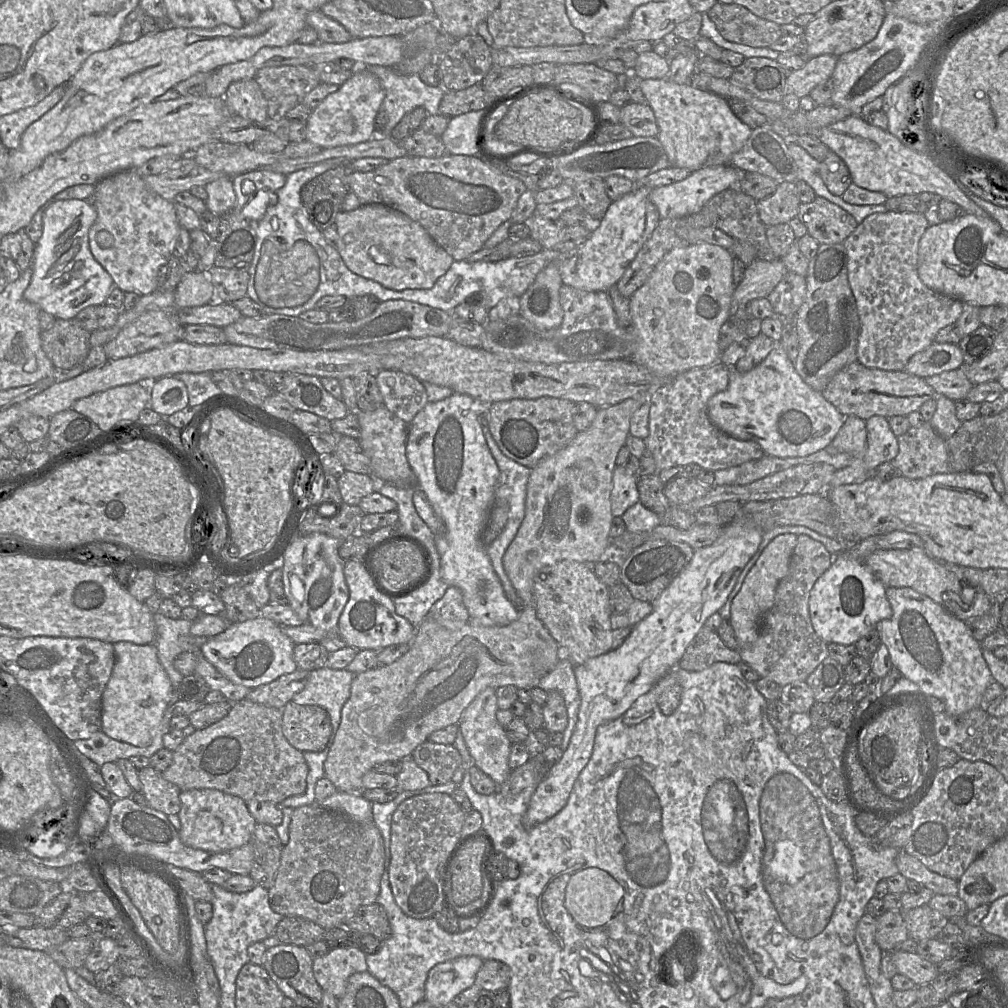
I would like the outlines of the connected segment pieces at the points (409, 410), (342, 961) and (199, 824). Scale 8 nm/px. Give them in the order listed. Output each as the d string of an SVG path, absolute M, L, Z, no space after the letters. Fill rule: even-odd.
M383 369L375 374L384 407L406 423L429 402L421 381L410 374Z
M338 947L326 955L313 959L314 977L324 992L341 998L348 978L357 972L366 972L366 954L359 947Z
M192 789L181 791L179 836L183 844L210 852L225 852L251 842L256 825L246 801L216 789Z

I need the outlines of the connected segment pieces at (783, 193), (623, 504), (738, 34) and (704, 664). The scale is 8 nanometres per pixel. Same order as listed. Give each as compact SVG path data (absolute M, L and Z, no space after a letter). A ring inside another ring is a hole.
M793 182L778 183L771 196L757 202L759 217L766 227L789 223L798 216L800 201Z
M622 465L614 468L610 494L611 512L614 517L622 516L625 511L639 501L637 481Z
M717 2L708 12L710 20L714 23L720 35L730 42L755 48L767 48L781 36L781 26L769 20L760 18L747 8L738 4L725 4Z
M703 625L685 649L678 667L685 671L702 671L716 662L738 664L740 653L728 648L716 631Z

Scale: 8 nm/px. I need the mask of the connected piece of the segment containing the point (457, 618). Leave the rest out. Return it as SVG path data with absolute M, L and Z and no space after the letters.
M448 586L444 596L430 609L430 617L450 630L466 625L470 616L463 601L462 591L456 586Z

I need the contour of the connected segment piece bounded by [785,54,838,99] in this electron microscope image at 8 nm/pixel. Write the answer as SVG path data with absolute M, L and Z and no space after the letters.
M830 54L810 58L802 69L787 77L785 95L792 94L799 99L809 96L817 85L832 77L837 61L838 57Z

